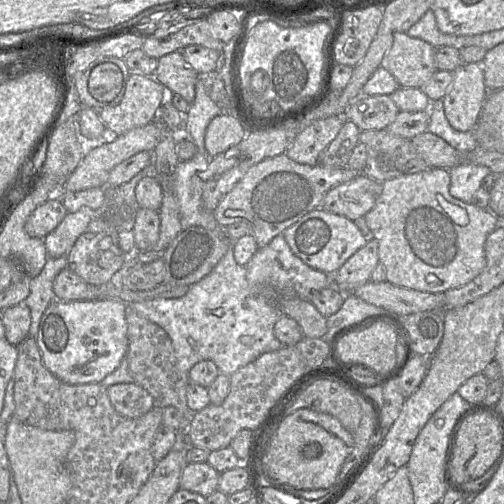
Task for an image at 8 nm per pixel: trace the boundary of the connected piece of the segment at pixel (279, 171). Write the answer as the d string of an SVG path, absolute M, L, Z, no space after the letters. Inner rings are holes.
M283 153L266 158L249 168L222 198L213 214L221 227L248 220L258 248L263 247L301 217L321 208L324 197L331 188L353 179L359 173L361 172L348 166L331 168L321 164L300 164Z

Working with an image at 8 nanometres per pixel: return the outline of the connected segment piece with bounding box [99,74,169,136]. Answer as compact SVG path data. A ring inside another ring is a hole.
M130 74L121 101L99 111L99 116L119 136L156 119L168 94L153 76Z

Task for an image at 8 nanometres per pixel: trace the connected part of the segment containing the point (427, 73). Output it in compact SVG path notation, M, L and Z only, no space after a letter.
M399 32L395 34L382 66L396 78L400 87L420 88L438 70L435 51L430 43Z

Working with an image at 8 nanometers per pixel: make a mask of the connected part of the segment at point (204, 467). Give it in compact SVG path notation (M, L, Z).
M207 462L188 463L180 477L180 488L207 497L218 490L219 476Z

